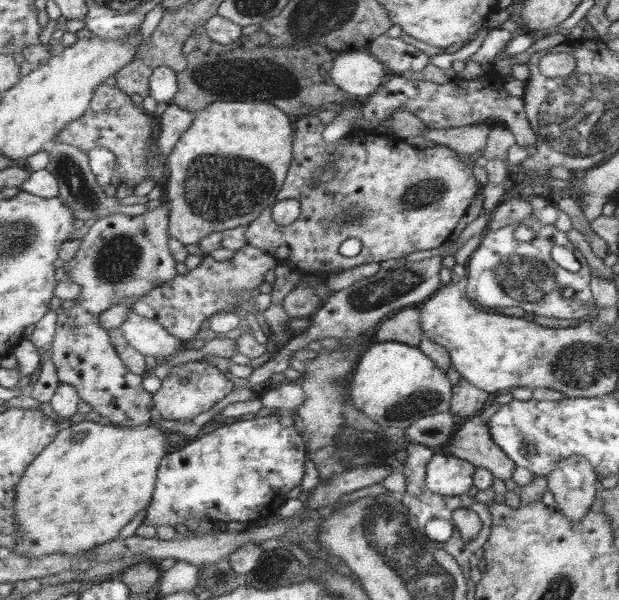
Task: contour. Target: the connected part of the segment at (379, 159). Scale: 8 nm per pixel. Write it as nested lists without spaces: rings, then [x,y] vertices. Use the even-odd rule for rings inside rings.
[[[316,115],[301,117],[294,120],[292,125],[294,125],[295,129],[295,133],[293,135],[293,159],[286,175],[286,183],[282,185],[280,191],[278,191],[278,195],[276,195],[276,203],[282,199],[298,199],[302,206],[300,215],[294,223],[290,223],[290,225],[284,225],[284,227],[282,227],[274,223],[270,212],[263,212],[257,219],[254,219],[254,221],[246,227],[245,239],[248,245],[252,245],[252,247],[265,251],[267,254],[273,256],[278,264],[284,265],[284,267],[288,267],[288,269],[292,269],[292,271],[299,275],[306,275],[306,277],[318,277],[318,279],[324,279],[326,281],[327,278],[336,275],[337,273],[342,273],[346,271],[346,269],[350,269],[358,265],[364,265],[364,263],[372,263],[373,261],[374,263],[380,263],[381,261],[388,261],[388,259],[399,260],[406,255],[410,255],[410,253],[416,253],[416,251],[436,249],[448,241],[448,238],[451,236],[454,229],[456,229],[460,219],[466,215],[466,211],[468,211],[468,207],[470,207],[470,203],[472,199],[474,199],[476,192],[481,191],[482,189],[472,174],[472,167],[463,163],[456,152],[452,149],[446,148],[445,146],[436,144],[436,146],[432,147],[430,150],[414,149],[414,147],[408,145],[405,140],[398,138],[395,135],[388,137],[379,136],[374,128],[372,128],[371,131],[349,132],[344,138],[340,138],[338,141],[330,143],[326,142],[326,140],[322,138],[322,132],[325,129],[325,125],[319,121]],[[326,168],[328,170],[336,171],[334,171],[332,178],[328,178],[328,181],[320,182],[318,177],[320,177],[320,173],[322,173]],[[350,238],[360,239],[362,242],[362,248],[358,255],[354,257],[345,257],[338,252],[338,248],[343,241]]]

